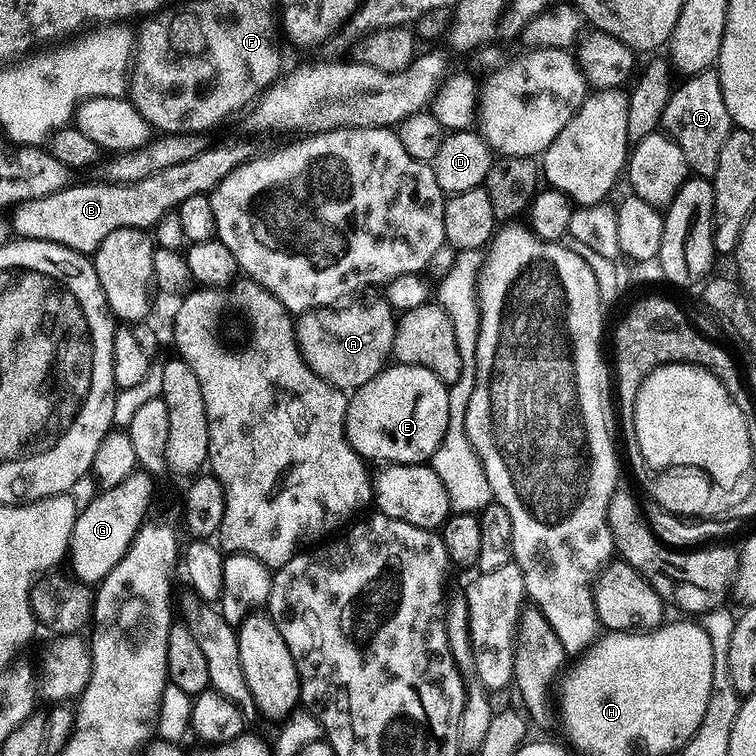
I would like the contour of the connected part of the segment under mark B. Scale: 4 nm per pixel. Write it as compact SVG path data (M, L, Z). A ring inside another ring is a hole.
M232 140L229 144L216 144L213 148L205 147L194 158L186 162L178 162L174 166L166 166L166 170L158 170L152 176L141 176L133 179L128 184L76 184L65 186L49 196L43 196L37 200L26 200L23 204L15 205L11 213L10 223L17 237L26 240L45 240L61 244L75 252L85 254L95 253L102 238L106 234L114 234L114 230L123 228L143 228L152 230L156 227L163 216L168 213L175 213L186 198L195 196L208 196L217 186L222 183L234 170L238 170L249 160L257 155L256 148L248 140Z

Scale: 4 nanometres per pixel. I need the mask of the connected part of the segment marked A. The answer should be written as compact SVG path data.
M383 295L347 304L299 313L295 321L296 341L314 374L334 388L355 390L389 363L397 317Z

